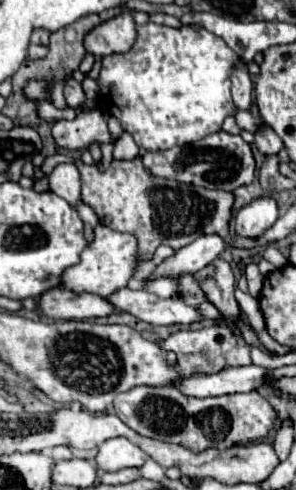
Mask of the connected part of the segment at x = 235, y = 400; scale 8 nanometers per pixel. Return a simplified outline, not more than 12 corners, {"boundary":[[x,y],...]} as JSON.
{"boundary":[[133,387],[115,415],[139,435],[193,451],[271,431],[257,391],[195,399]]}

